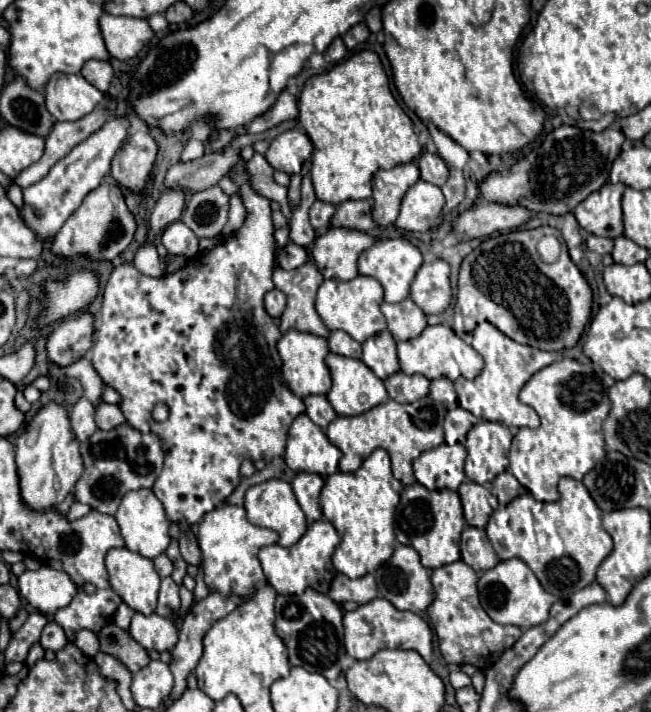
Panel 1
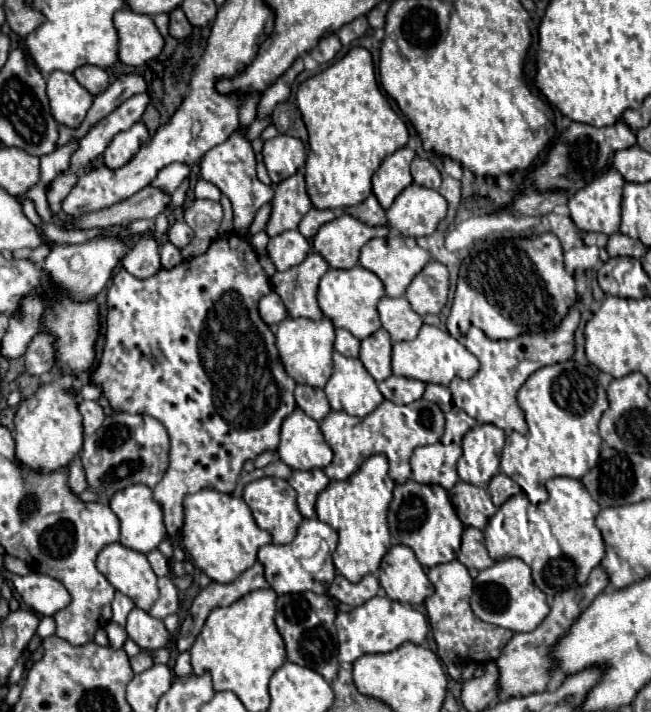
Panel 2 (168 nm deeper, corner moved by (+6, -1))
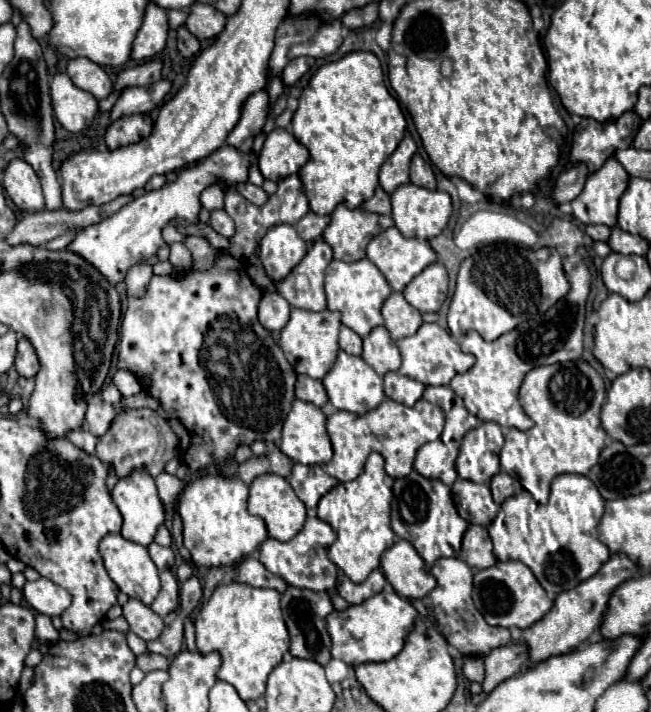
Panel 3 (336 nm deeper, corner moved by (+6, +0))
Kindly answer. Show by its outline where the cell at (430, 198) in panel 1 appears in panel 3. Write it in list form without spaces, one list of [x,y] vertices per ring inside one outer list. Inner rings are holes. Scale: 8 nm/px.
[[[404,184],[404,186],[398,186],[392,194],[392,218],[394,218],[396,228],[404,236],[412,236],[418,240],[430,240],[446,228],[450,214],[452,214],[452,202],[446,192],[428,190],[428,188],[420,188],[414,184]]]

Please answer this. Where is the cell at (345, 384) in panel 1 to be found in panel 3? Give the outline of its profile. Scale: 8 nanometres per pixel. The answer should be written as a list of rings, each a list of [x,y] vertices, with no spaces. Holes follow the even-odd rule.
[[[344,350],[338,352],[336,364],[330,368],[326,378],[322,380],[324,388],[328,392],[328,400],[334,408],[354,412],[354,414],[366,414],[374,410],[384,400],[384,382],[382,376],[378,376],[360,356],[350,356]]]

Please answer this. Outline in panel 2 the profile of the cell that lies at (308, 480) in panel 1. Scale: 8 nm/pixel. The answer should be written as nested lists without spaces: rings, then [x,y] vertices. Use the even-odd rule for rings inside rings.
[[[312,469],[312,471],[294,471],[292,477],[288,479],[288,483],[294,487],[296,491],[296,501],[298,501],[298,509],[304,517],[312,519],[316,515],[314,511],[314,503],[318,493],[328,485],[328,477],[324,475],[322,469]]]

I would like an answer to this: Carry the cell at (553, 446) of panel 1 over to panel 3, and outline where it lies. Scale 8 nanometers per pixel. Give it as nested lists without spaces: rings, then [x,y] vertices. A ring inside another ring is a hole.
[[[584,360],[536,366],[526,374],[518,400],[524,412],[534,420],[534,426],[526,432],[506,432],[506,442],[500,452],[500,466],[506,474],[518,478],[536,502],[546,504],[550,482],[558,474],[588,474],[598,462],[598,456],[606,444],[606,432],[600,424],[600,410],[606,400],[604,380]]]

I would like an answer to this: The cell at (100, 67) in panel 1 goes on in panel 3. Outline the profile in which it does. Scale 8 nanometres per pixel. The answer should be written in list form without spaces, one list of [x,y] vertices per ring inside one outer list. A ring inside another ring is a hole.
[[[88,58],[70,60],[66,74],[80,90],[90,92],[96,100],[104,100],[112,92],[112,80],[108,78],[108,74]]]

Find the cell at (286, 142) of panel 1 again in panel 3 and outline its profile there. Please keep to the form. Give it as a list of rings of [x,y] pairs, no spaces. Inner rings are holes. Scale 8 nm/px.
[[[274,128],[260,152],[258,168],[266,180],[282,180],[296,174],[308,162],[308,150],[284,128]]]

